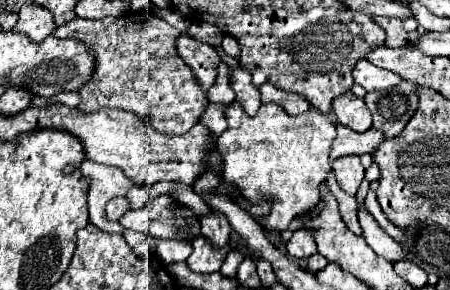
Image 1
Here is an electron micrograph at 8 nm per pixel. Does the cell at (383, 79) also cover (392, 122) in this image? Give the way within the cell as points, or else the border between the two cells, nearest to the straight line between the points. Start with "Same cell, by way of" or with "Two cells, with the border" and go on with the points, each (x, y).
Two cells, with the border (368, 93), (374, 91), (390, 91), (390, 89), (399, 88)

